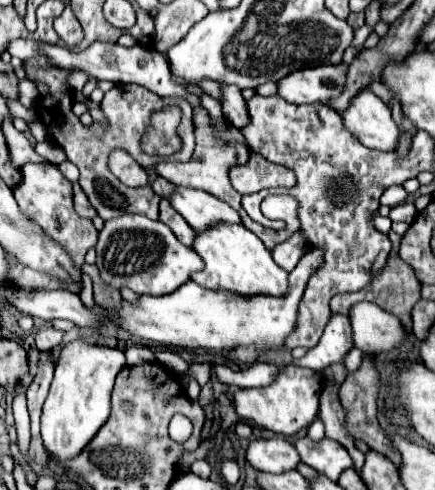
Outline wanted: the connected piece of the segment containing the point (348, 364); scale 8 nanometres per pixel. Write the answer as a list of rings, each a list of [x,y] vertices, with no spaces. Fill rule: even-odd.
[[[355,347],[348,352],[348,354],[343,359],[343,364],[347,374],[352,373],[359,368],[363,355],[364,353]]]

